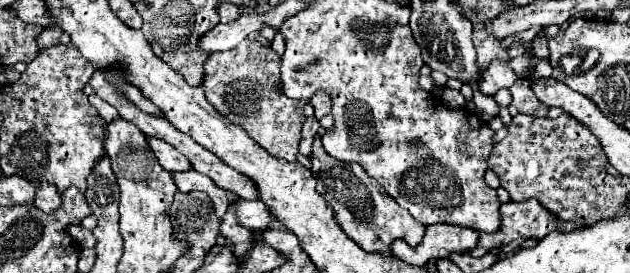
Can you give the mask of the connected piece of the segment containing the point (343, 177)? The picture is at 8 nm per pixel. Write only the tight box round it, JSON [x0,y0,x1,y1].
[309,145,425,257]

